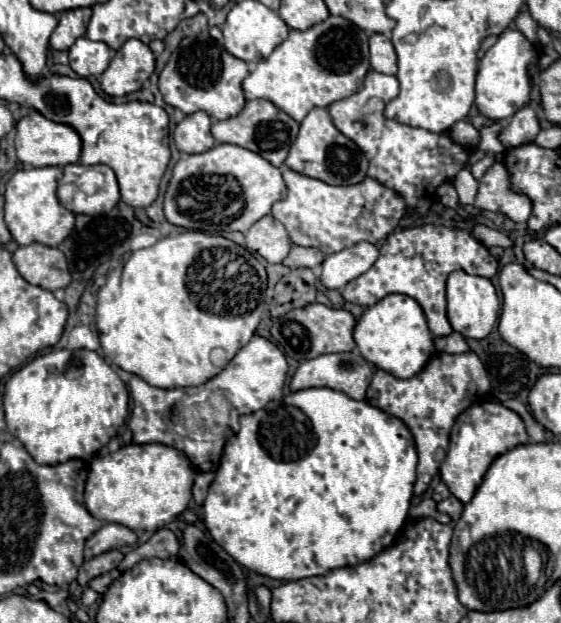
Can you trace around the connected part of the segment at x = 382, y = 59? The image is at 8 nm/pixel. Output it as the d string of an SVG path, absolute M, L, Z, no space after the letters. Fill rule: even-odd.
M375 33L369 39L369 47L371 47L371 67L385 75L397 75L397 53L393 49L391 39L387 39L381 33Z

